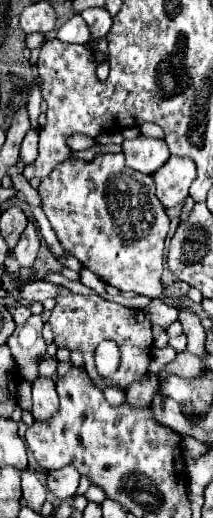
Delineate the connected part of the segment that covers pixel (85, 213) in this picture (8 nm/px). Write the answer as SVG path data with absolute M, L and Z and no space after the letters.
M98 154L92 162L84 162L78 158L64 160L64 164L58 164L52 174L42 178L38 194L42 200L42 210L48 216L58 242L68 254L78 258L84 268L92 270L102 282L116 286L122 292L160 298L162 254L170 220L154 190L154 180L148 174L140 174L136 170L126 168L124 156Z

